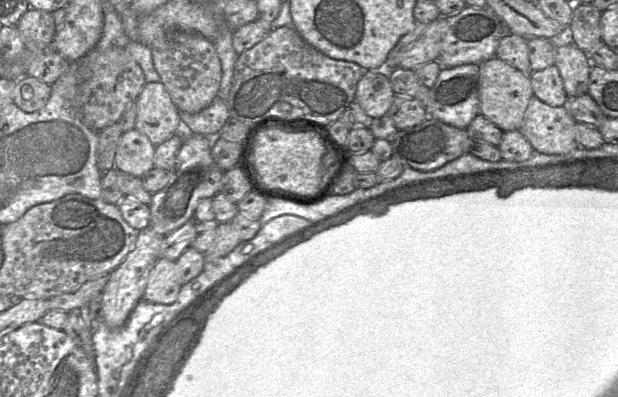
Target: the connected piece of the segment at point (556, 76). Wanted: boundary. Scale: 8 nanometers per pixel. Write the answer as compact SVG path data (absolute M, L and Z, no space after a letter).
M555 65L533 72L530 80L533 95L540 101L552 107L566 106L567 95L563 80Z

